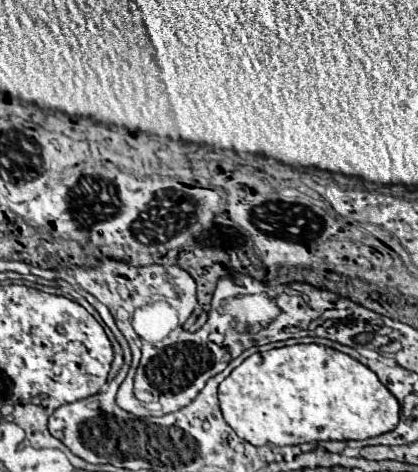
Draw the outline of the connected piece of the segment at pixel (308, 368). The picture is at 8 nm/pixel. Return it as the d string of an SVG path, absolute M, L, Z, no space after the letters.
M296 344L296 346L282 346L282 348L274 348L268 352L256 352L250 358L246 358L238 368L234 368L230 372L230 376L218 386L218 400L220 400L220 408L224 414L224 420L228 422L228 426L246 442L254 444L254 446L266 446L266 444L274 444L274 446L296 446L296 444L304 444L304 442L326 442L326 440L368 440L374 436L382 436L386 432L392 432L398 426L400 420L400 402L394 400L394 396L390 396L390 390L378 380L378 376L374 376L374 372L370 372L370 368L366 368L364 364L360 364L356 358L342 354L334 348L328 346L320 346L320 344Z

